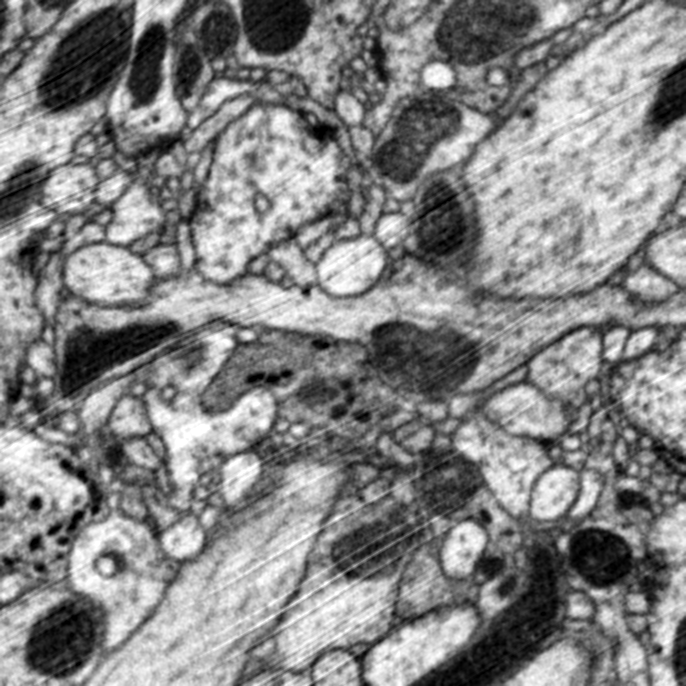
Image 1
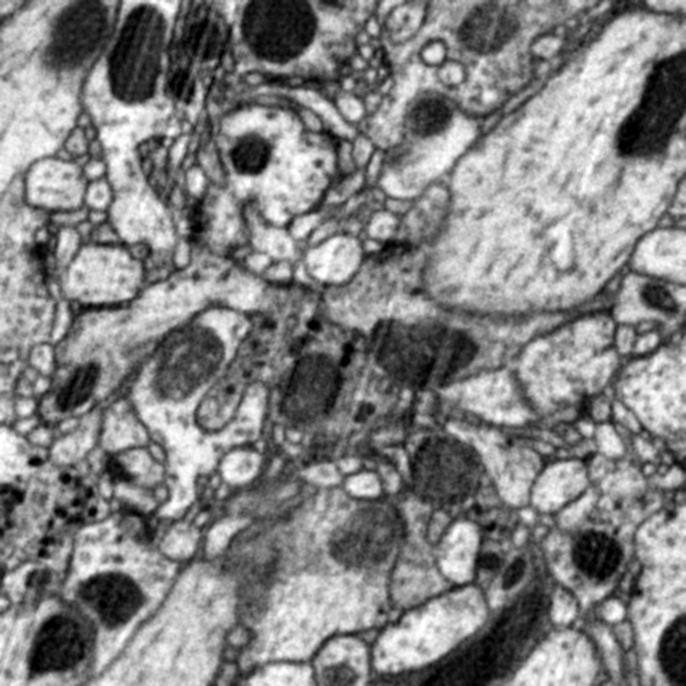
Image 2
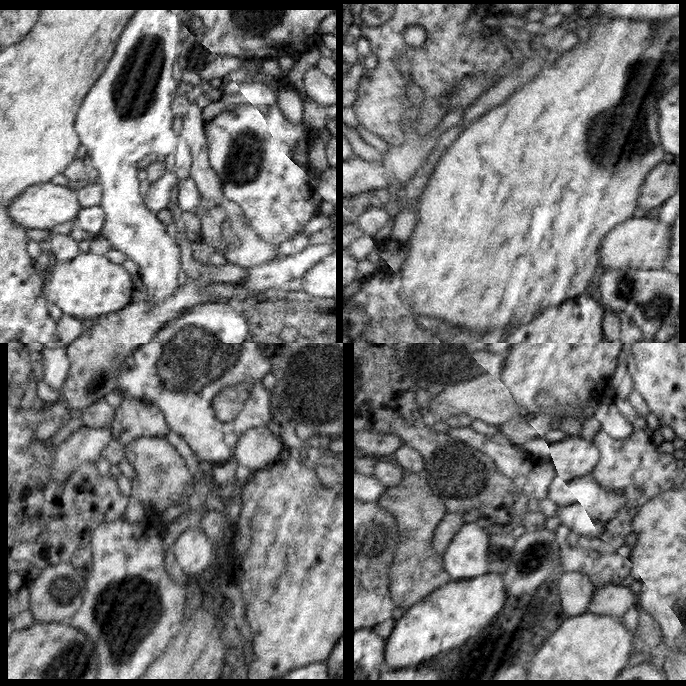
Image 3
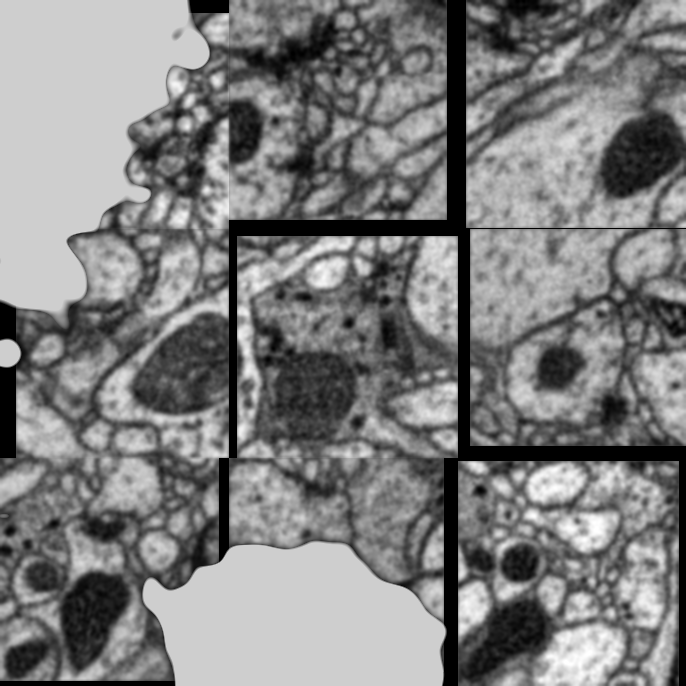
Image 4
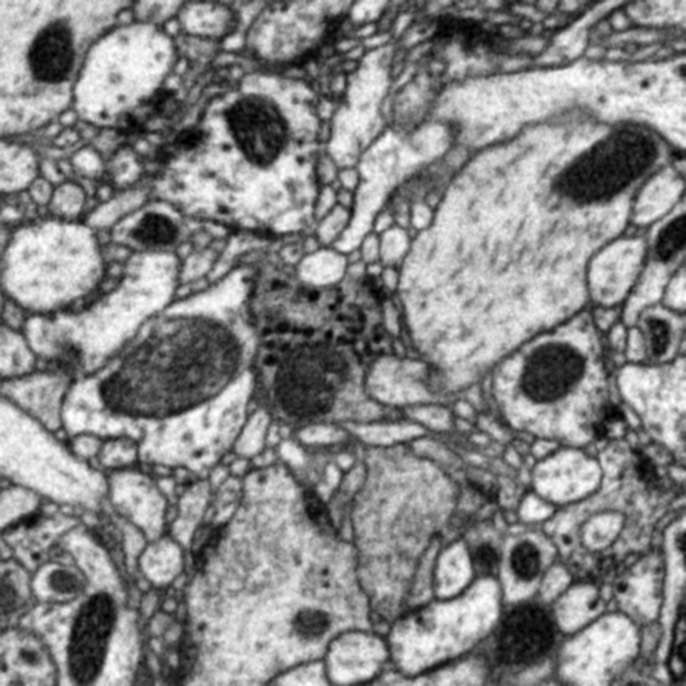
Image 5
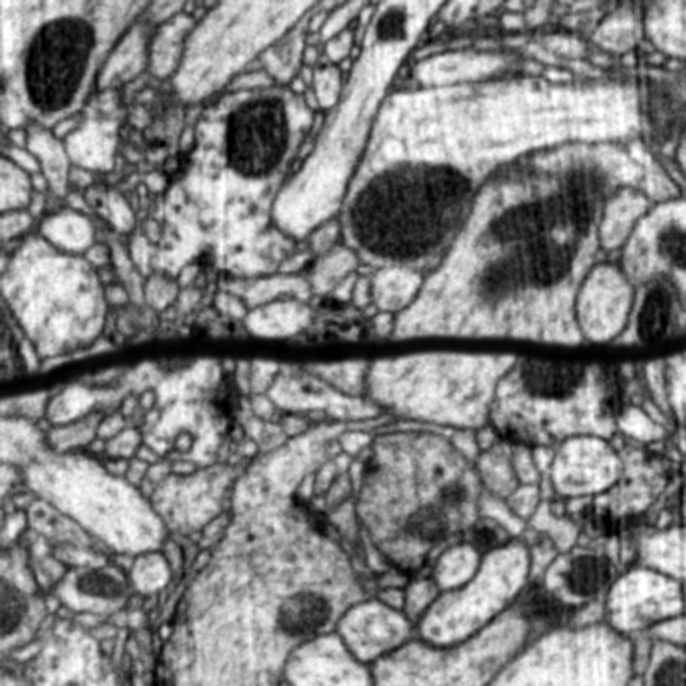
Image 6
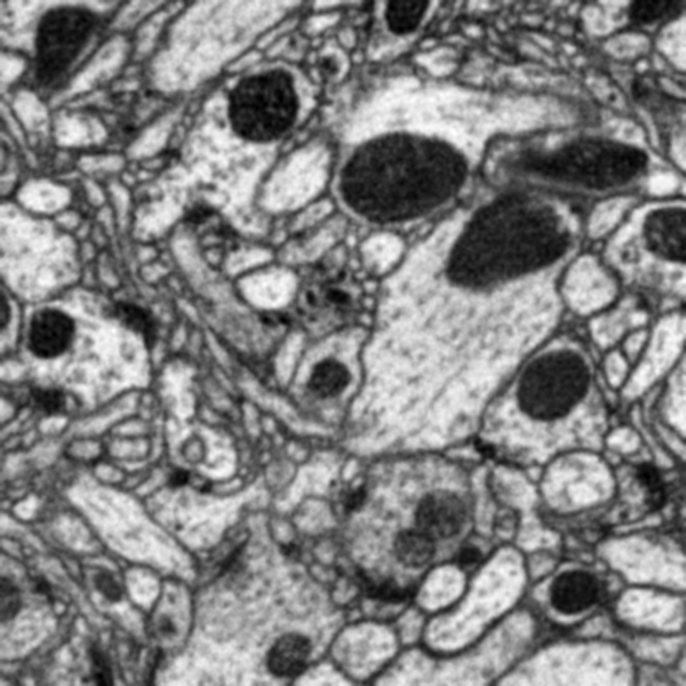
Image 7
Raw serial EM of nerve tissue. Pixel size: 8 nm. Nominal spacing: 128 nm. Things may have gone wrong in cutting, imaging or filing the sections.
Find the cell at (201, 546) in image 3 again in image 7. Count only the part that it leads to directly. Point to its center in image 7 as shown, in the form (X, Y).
(143, 585)

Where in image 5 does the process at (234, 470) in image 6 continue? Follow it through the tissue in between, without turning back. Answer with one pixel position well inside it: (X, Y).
(193, 503)

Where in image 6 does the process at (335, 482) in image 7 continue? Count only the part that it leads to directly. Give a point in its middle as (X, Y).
(271, 582)

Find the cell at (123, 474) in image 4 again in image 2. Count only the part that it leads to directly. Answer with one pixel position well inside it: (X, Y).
(141, 470)

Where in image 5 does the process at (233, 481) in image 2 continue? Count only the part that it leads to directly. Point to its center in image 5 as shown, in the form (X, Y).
(253, 442)

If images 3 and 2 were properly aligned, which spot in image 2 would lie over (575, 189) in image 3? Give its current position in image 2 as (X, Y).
(593, 199)

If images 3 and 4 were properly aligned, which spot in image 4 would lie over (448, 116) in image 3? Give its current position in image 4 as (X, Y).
(474, 126)

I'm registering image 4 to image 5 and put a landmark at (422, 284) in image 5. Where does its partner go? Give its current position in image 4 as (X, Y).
(426, 287)

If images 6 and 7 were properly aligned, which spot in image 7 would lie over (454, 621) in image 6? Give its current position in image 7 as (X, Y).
(444, 637)

